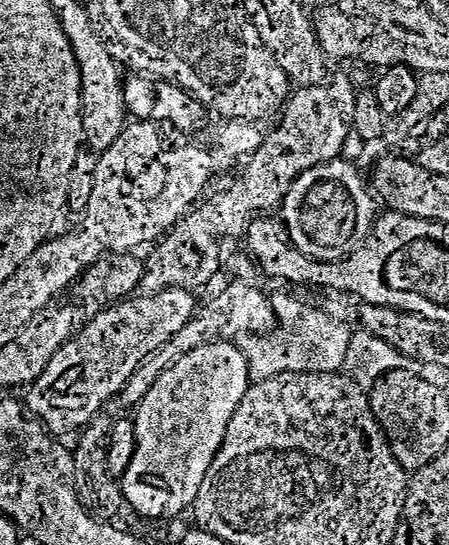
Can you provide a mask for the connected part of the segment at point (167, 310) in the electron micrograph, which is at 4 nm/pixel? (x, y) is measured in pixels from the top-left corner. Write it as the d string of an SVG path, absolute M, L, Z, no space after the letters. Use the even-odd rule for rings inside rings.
M166 289L160 293L132 296L104 309L102 313L94 314L90 318L92 321L84 329L82 326L75 336L53 355L44 373L30 386L26 394L28 397L25 397L26 408L55 435L71 432L74 434L90 425L102 414L99 412L106 401L107 404L114 402L115 396L123 390L129 375L137 371L139 364L149 360L161 347L165 347L165 343L169 343L169 339L173 339L173 335L177 335L177 331L181 331L185 323L195 318L195 297L196 294L189 289Z

